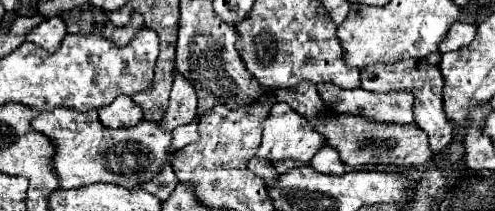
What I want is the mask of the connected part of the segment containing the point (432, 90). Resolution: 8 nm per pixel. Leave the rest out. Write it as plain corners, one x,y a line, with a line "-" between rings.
405,58
405,62
391,62
391,64
373,64
361,70
361,86
373,92
387,92
387,90
411,90
415,94
415,124
429,134
429,146
435,158
441,158
447,144
453,138
453,126
445,118
443,110
443,76
439,66
429,66
425,60
417,62
413,58

